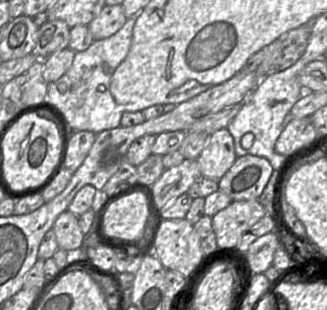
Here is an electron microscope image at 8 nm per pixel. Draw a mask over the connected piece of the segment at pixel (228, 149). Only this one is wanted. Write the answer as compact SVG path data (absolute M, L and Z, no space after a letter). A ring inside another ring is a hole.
M224 128L208 137L208 142L197 158L197 162L202 177L218 182L236 159L233 137Z

